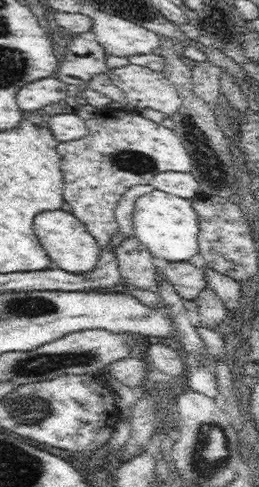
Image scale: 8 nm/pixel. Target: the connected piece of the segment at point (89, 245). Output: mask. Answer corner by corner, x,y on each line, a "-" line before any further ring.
62,209
46,210
42,214
36,214
33,226
53,265
72,274
86,274
96,268
101,251
100,245
77,216

